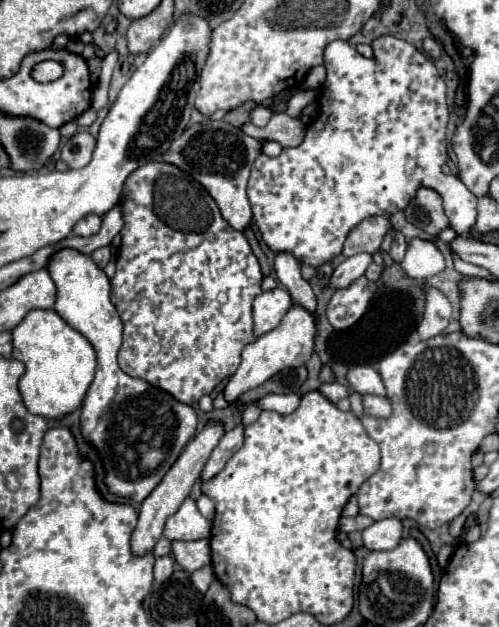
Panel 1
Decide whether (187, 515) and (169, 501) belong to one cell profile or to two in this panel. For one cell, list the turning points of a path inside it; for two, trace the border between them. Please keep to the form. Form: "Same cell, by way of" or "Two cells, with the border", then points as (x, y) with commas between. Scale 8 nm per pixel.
Two cells, with the border (163, 536), (167, 519), (179, 510), (179, 507), (181, 507), (183, 501), (185, 501), (187, 497), (190, 497), (192, 495)

